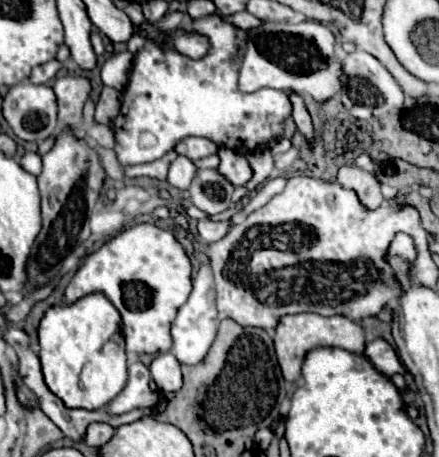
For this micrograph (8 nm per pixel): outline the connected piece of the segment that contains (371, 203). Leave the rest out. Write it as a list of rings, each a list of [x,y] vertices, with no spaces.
[[[343,166],[337,174],[337,182],[343,188],[353,190],[367,210],[375,210],[383,204],[379,182],[375,180],[375,176],[371,172],[363,172],[355,166]]]

